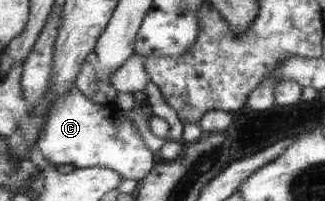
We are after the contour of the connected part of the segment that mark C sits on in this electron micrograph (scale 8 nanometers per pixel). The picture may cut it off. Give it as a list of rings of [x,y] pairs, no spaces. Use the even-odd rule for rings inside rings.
[[[74,84],[51,101],[39,131],[36,147],[52,167],[61,164],[72,165],[75,169],[102,167],[112,169],[122,179],[138,182],[154,166],[154,153],[144,145],[133,121],[114,106],[102,105],[86,98]]]

